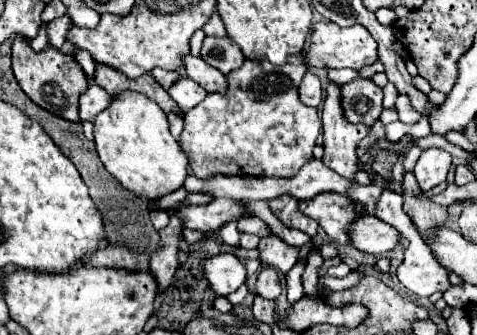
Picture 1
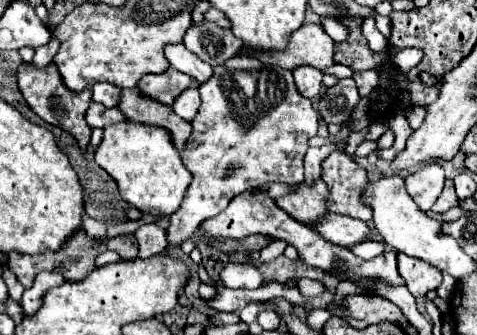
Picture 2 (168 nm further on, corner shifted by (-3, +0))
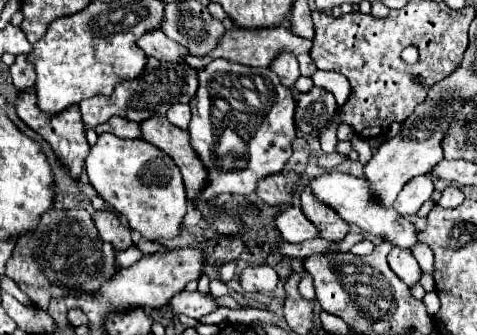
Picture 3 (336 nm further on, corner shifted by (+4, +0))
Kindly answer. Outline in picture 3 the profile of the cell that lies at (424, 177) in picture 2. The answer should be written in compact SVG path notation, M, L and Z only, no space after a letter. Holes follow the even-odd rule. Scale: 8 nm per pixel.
M427 174L417 176L417 178L409 180L409 184L405 184L405 188L399 192L397 200L393 202L393 208L401 216L415 216L417 210L423 206L423 202L429 200L431 194L433 194L431 178Z

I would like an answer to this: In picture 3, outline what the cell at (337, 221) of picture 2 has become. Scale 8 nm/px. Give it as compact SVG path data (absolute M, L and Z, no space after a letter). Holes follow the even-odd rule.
M299 206L285 208L283 212L277 214L275 222L277 222L277 230L281 232L283 240L287 240L291 244L303 242L309 238L317 238L317 228L313 228L313 224L309 224L309 220L305 220Z

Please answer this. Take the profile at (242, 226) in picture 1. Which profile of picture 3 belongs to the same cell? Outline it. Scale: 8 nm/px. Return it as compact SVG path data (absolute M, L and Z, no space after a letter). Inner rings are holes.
M179 292L171 298L169 302L169 312L173 316L191 316L191 318L201 318L217 308L213 296L203 296L201 292Z

